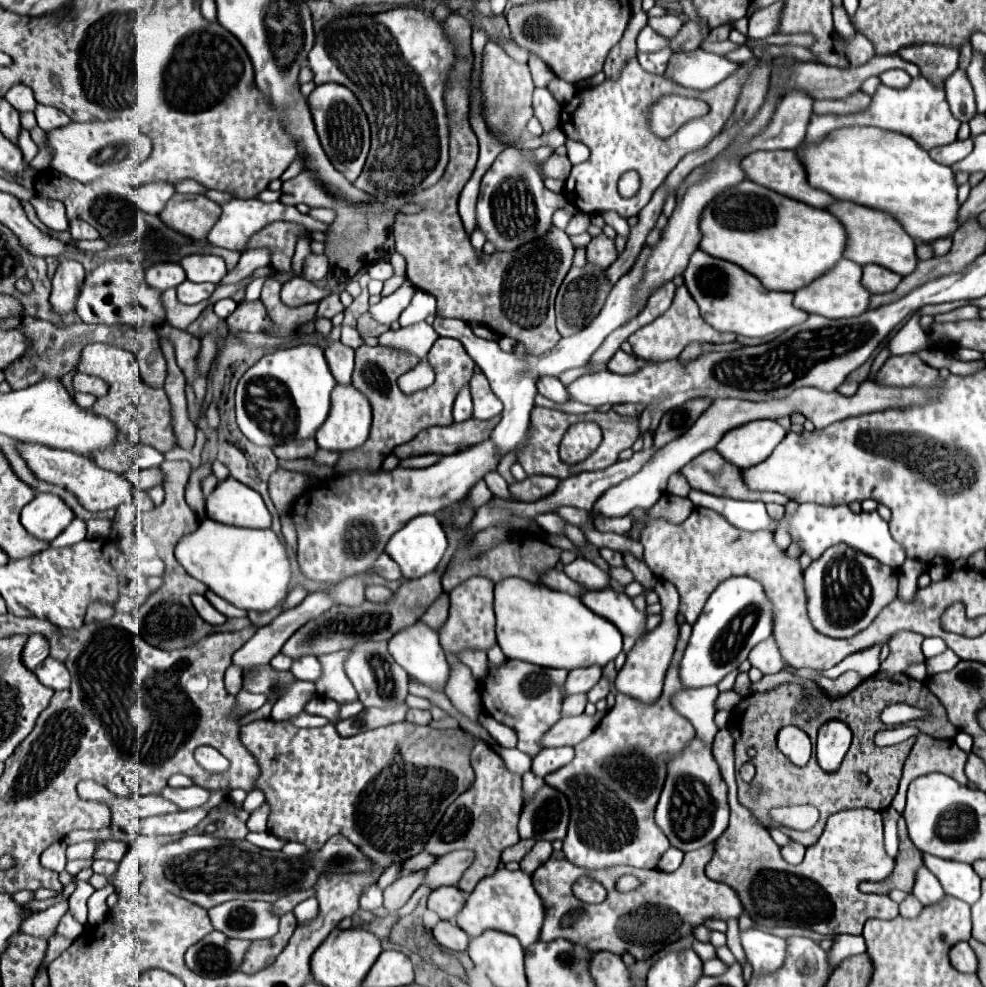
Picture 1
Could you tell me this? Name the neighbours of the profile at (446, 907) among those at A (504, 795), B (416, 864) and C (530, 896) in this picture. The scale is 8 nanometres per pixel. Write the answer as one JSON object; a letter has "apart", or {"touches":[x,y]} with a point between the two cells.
{"A":{"touches":[461,889]},"B":"apart","C":{"touches":[461,907]}}

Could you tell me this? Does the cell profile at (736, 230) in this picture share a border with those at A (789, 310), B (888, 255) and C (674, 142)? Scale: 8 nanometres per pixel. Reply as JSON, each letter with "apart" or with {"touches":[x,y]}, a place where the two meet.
{"A":{"touches":[745,270]},"B":{"touches":[843,228]},"C":"apart"}

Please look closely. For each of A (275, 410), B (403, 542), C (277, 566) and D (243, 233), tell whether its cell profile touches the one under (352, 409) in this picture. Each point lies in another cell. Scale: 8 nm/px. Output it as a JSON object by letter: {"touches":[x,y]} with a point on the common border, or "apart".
{"A":{"touches":[328,412]},"B":"apart","C":"apart","D":"apart"}

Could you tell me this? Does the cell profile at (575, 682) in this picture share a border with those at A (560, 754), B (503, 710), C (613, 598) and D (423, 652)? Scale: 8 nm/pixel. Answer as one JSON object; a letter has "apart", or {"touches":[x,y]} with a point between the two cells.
{"A":"apart","B":{"touches":[564,683]},"C":"apart","D":"apart"}

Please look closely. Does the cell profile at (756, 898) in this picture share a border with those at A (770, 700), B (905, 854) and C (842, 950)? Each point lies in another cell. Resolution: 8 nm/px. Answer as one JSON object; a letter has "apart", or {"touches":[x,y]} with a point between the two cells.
{"A":{"touches":[839,811]},"B":{"touches":[876,880]},"C":{"touches":[846,933]}}

